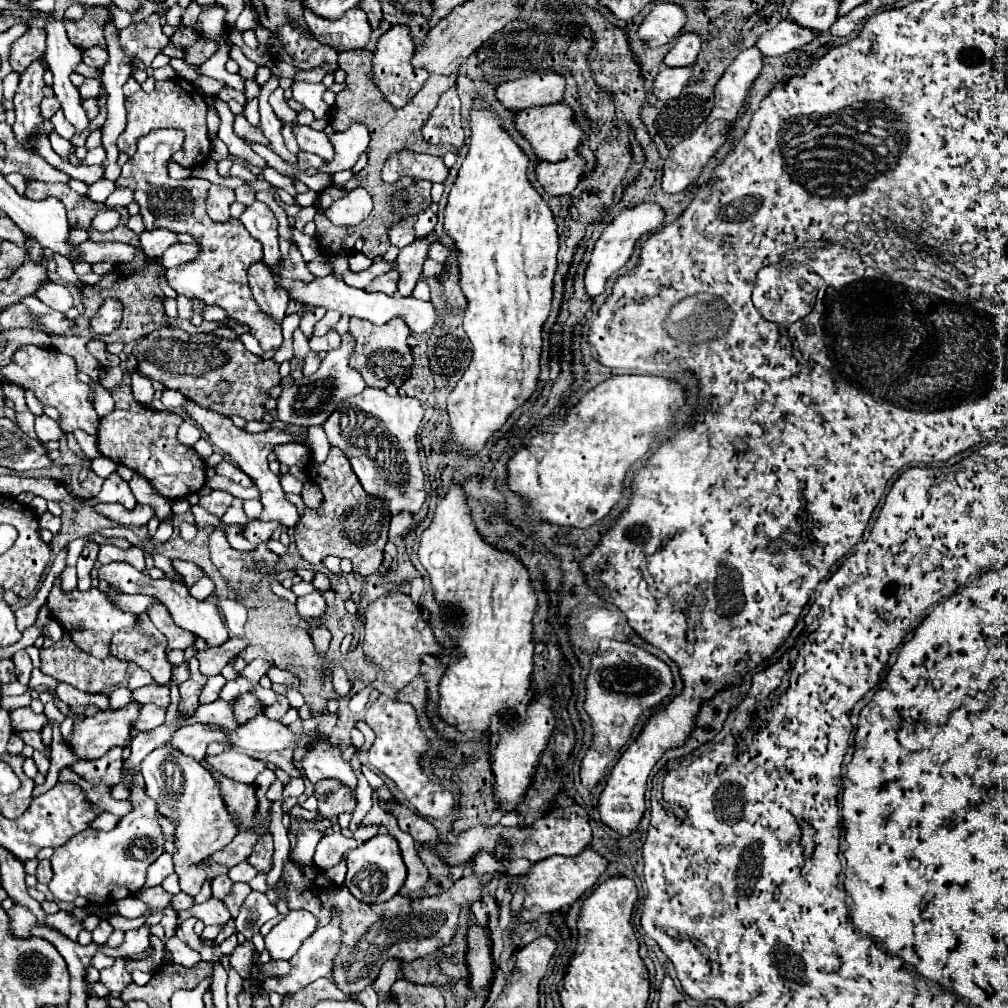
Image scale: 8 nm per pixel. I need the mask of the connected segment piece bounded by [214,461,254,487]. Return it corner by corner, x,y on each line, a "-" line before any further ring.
220,461
220,463
214,467
214,471
216,471
218,475
224,475
224,477
232,479
234,483
240,483
242,487
254,487
254,481
252,481
240,467
236,467
236,465
230,463
230,461

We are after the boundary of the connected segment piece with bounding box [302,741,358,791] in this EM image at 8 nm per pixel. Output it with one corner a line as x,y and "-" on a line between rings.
314,741
314,747
302,761
302,771
312,783
322,779
336,779
352,791
358,787
358,779
352,767
348,767
348,763
342,759
342,751
328,741

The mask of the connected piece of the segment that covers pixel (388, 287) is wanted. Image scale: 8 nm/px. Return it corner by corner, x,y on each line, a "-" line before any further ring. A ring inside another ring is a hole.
392,269
392,271
376,277
376,279
370,283
368,291
382,291
382,293
386,293
386,295
396,295
396,291
398,291
398,271

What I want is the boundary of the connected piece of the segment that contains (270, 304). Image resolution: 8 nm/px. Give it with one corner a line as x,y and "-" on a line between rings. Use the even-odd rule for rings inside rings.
256,261
254,265
250,265
248,285
250,285
252,295
254,295
256,303
260,305
260,309
264,313
268,313
272,319
282,321
286,315
286,307
288,307
290,297
282,289
276,291
272,273
264,261

